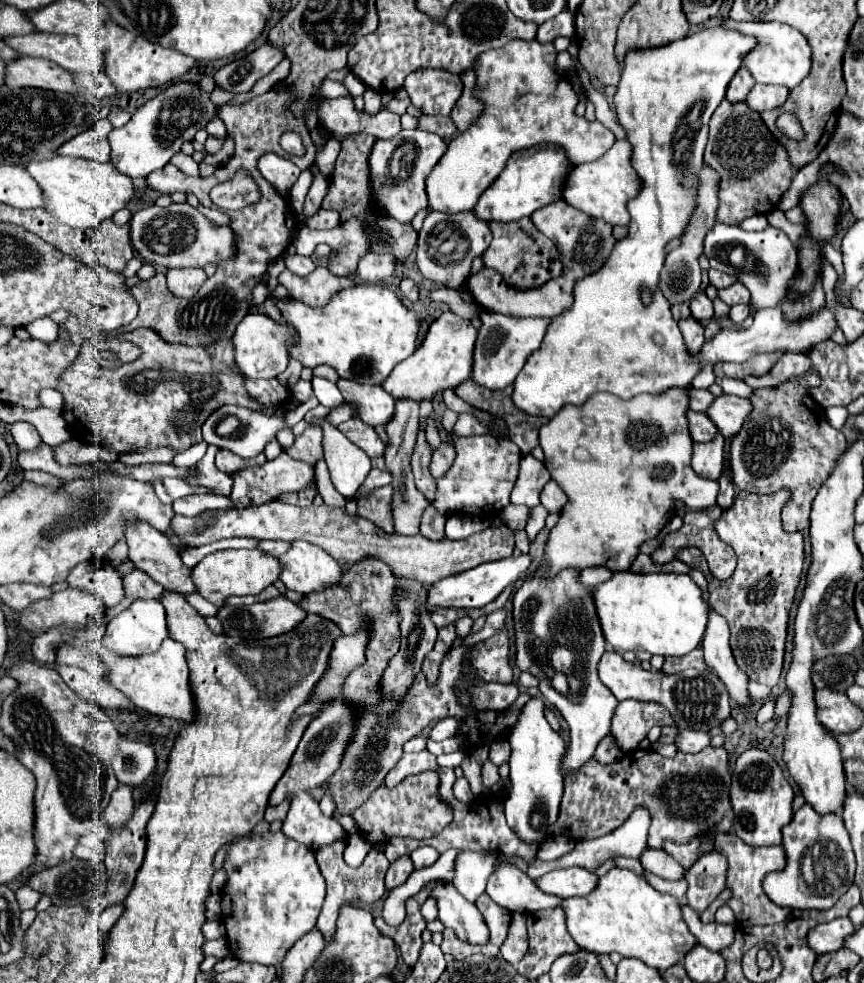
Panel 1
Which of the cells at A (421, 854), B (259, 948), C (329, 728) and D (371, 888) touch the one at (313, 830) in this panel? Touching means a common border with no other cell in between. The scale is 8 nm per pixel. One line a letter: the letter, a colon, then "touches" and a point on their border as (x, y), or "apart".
A: apart
B: touches (297, 841)
C: touches (301, 792)
D: touches (330, 842)

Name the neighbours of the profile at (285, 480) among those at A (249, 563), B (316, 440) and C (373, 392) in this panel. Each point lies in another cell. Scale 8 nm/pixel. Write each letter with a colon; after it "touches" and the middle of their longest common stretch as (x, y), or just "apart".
A: apart
B: touches (298, 460)
C: apart

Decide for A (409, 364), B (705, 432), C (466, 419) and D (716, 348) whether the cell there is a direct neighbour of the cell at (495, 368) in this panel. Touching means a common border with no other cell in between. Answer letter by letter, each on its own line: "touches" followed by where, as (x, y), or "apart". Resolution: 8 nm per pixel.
A: touches (472, 353)
B: apart
C: apart
D: touches (532, 352)

